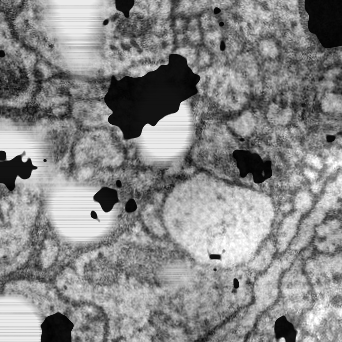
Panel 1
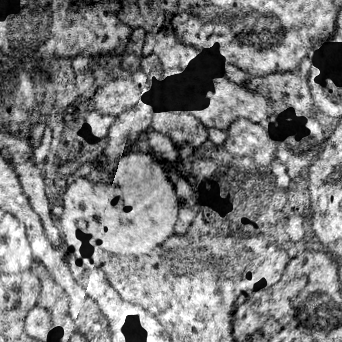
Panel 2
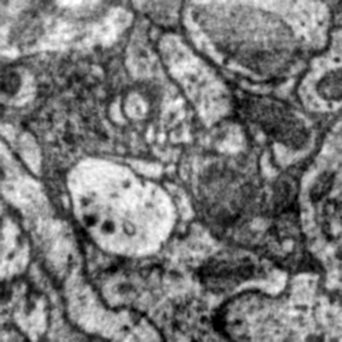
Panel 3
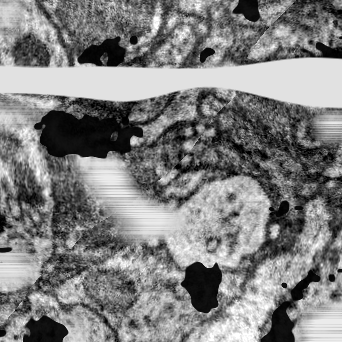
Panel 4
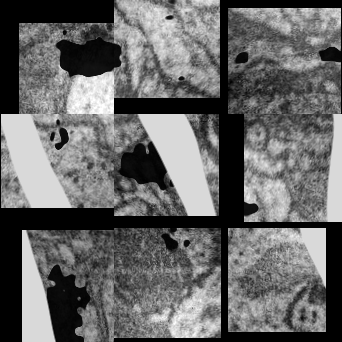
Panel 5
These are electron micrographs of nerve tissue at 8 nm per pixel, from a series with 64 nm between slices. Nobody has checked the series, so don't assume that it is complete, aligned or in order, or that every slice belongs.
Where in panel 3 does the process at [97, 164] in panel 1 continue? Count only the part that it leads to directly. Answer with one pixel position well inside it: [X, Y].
[231, 139]

